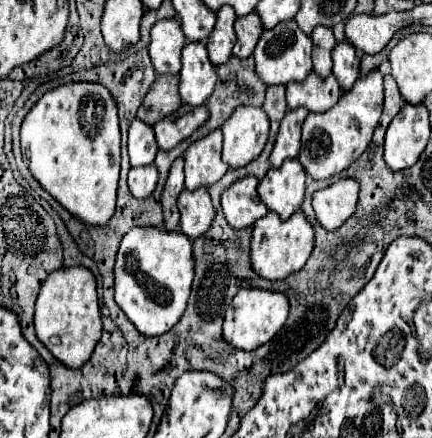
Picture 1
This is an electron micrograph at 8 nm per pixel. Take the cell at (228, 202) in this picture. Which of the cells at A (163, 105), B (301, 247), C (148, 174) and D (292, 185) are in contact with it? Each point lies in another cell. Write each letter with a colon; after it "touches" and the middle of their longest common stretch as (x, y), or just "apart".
A: apart
B: touches (260, 218)
C: apart
D: touches (260, 198)

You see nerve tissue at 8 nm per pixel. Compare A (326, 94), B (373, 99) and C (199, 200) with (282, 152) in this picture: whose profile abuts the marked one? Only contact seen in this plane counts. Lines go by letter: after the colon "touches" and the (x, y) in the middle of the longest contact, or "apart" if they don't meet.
A: touches (300, 106)
B: touches (300, 134)
C: apart

